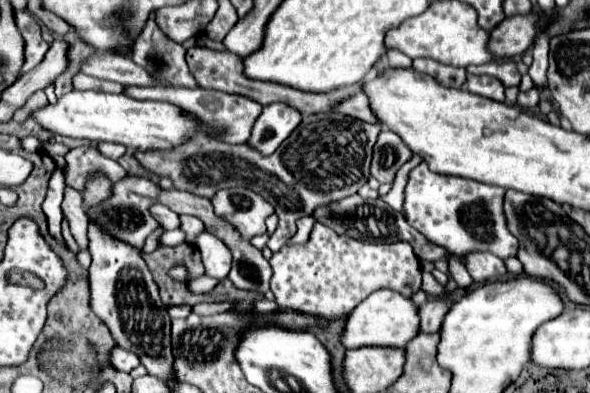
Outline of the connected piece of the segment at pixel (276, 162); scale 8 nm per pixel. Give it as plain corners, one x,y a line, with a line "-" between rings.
333,111
303,117
299,127
269,157
259,155
247,145
221,145
197,131
189,141
173,149
137,151
135,159
155,175
169,177
177,189
193,191
209,199
215,191
229,187
249,187
251,191
263,195
275,207
279,217
279,227
267,243
267,247
275,253
295,235
295,221
299,217
309,215
313,207
355,195
359,187
367,183
371,151
379,131
381,125
357,121

